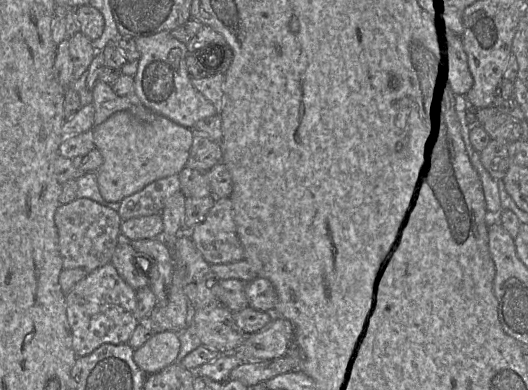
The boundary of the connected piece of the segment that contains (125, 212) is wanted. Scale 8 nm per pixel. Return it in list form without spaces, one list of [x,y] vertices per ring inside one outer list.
[[[179,174],[158,179],[120,202],[122,222],[135,217],[159,214],[167,201],[181,191]]]

